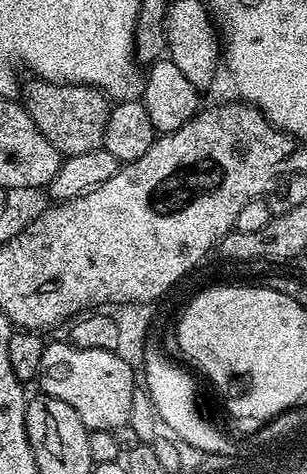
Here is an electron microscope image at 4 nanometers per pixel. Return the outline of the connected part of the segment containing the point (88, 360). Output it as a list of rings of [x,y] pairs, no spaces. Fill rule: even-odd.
[[[71,341],[51,342],[42,352],[42,364],[38,375],[39,389],[58,400],[66,400],[82,420],[89,432],[93,430],[116,431],[119,426],[129,425],[132,414],[132,401],[136,398],[136,374],[132,366],[119,353],[111,350],[77,350]]]

